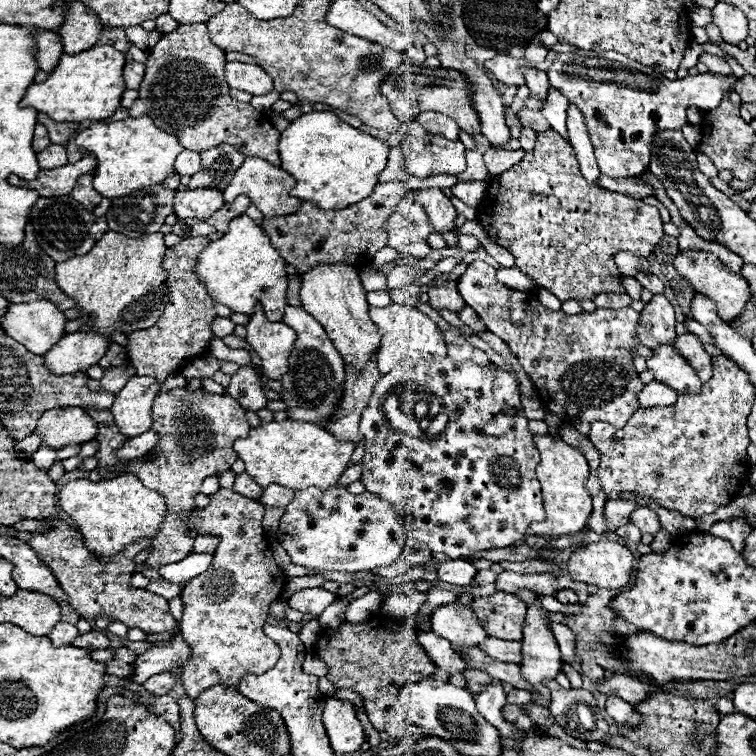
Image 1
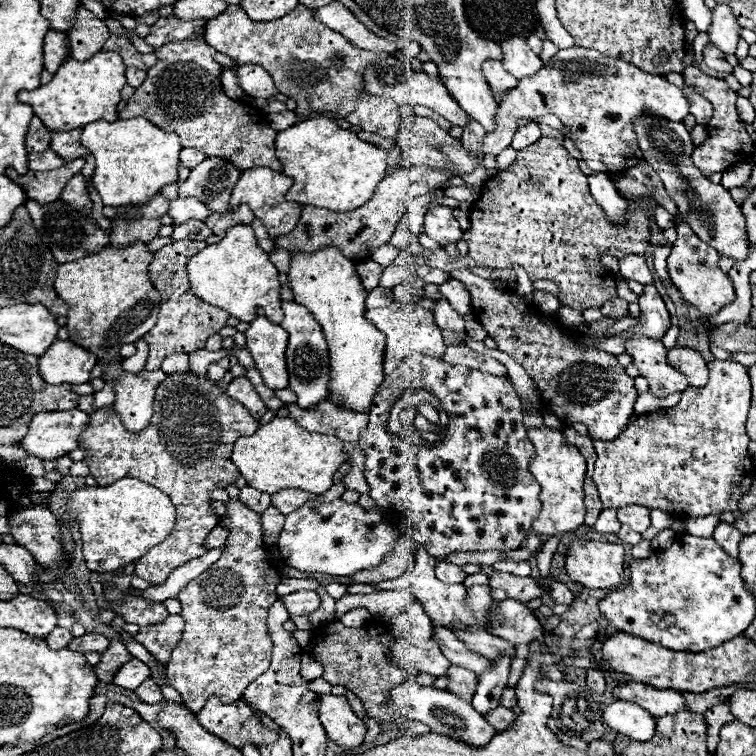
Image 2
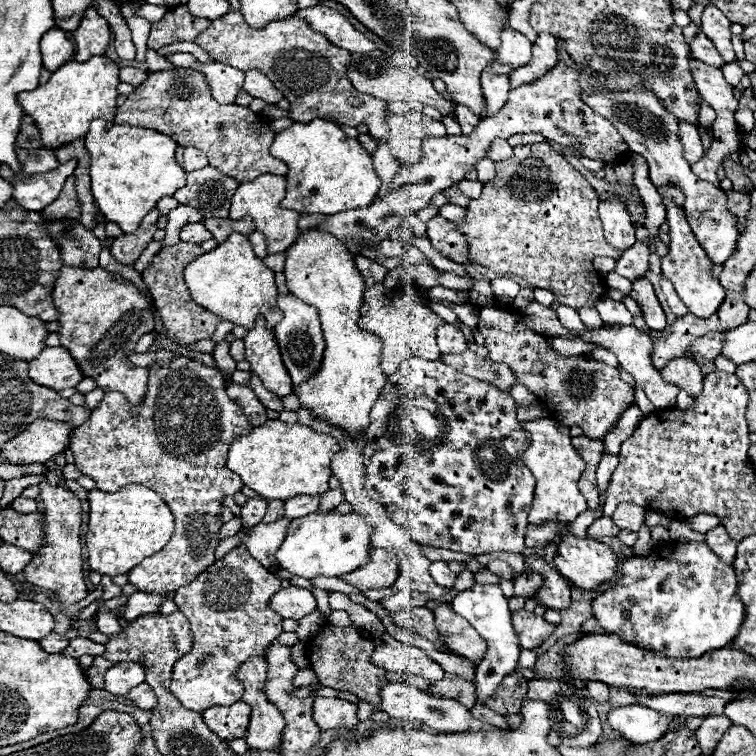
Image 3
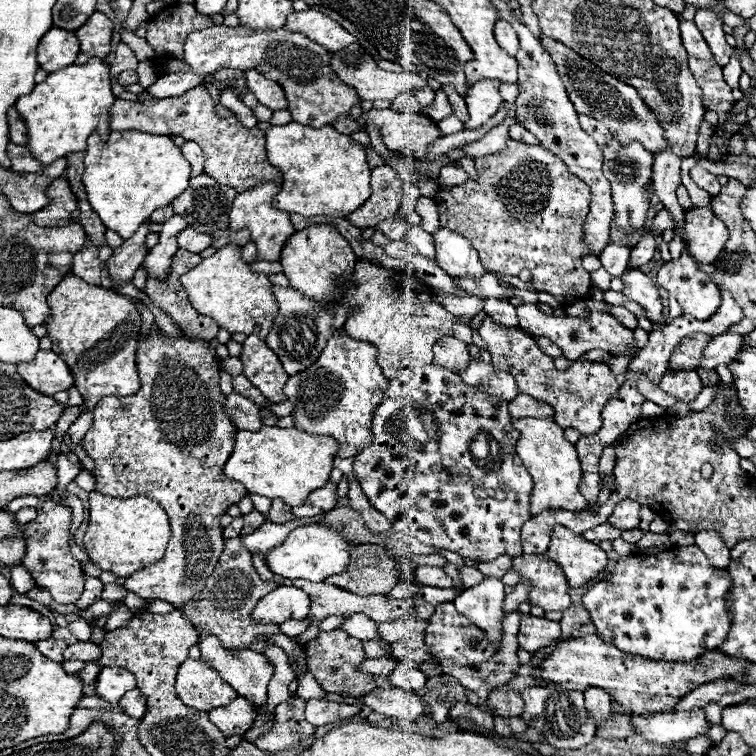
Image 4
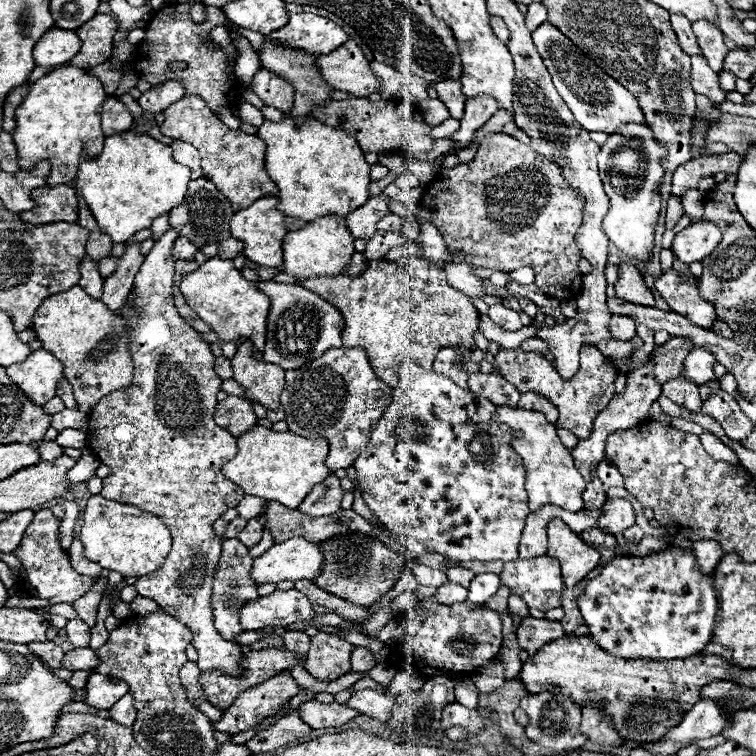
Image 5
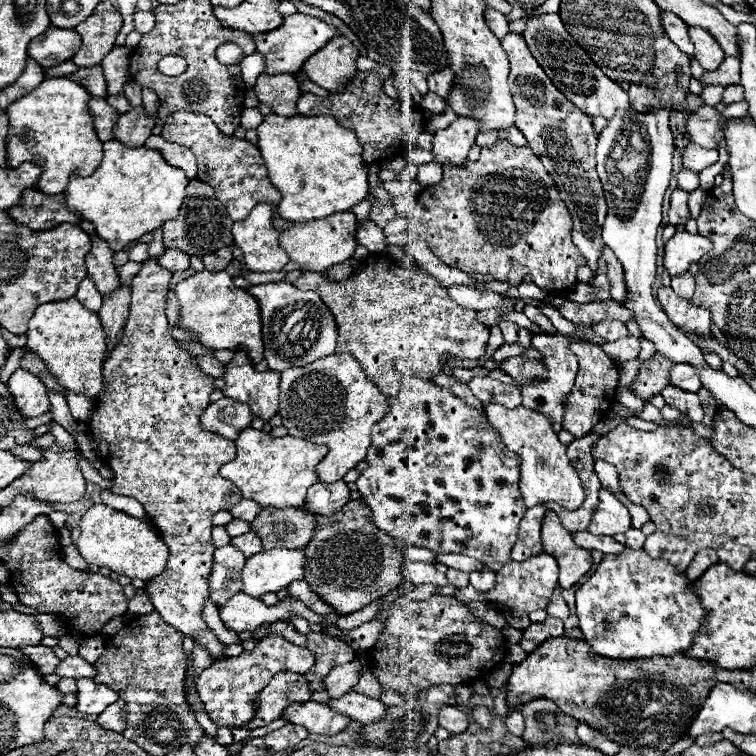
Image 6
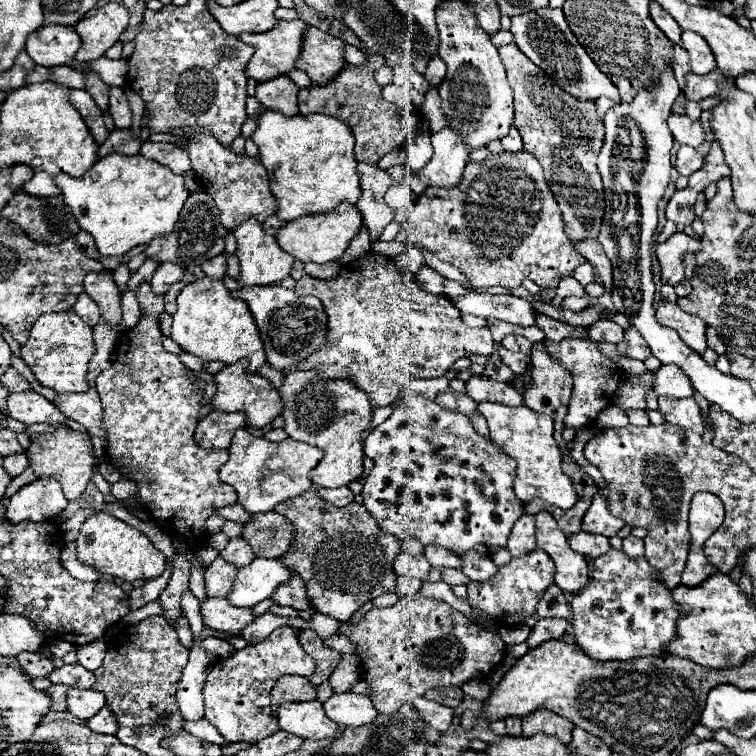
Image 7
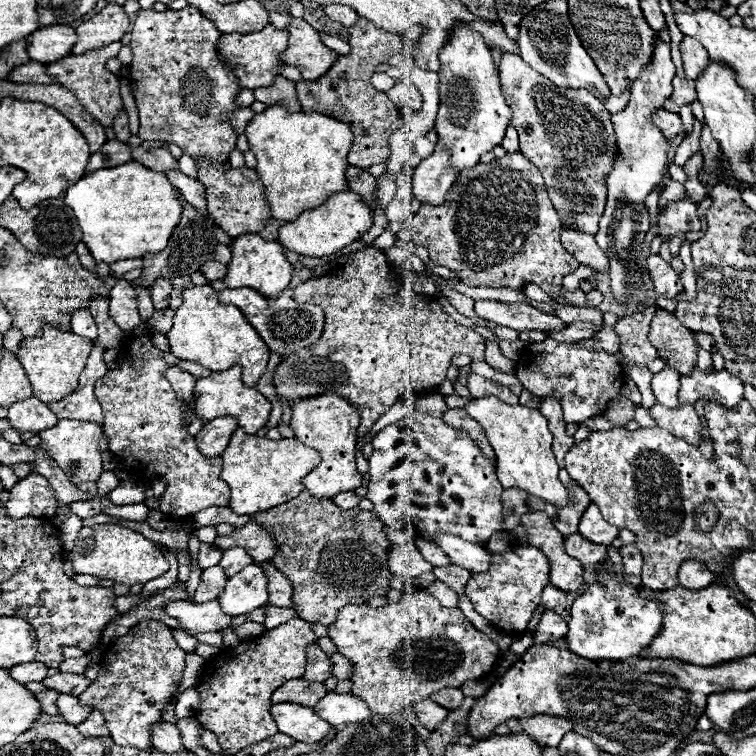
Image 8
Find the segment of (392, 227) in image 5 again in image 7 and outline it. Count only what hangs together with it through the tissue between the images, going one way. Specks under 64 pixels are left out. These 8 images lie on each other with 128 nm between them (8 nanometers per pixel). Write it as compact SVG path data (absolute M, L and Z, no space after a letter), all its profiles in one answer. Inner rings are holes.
M358 162L358 174L362 196L356 206L364 216L364 222L370 230L370 238L378 240L384 226L394 220L394 210L384 202L384 192L394 184L394 180L386 174L386 170L364 162Z

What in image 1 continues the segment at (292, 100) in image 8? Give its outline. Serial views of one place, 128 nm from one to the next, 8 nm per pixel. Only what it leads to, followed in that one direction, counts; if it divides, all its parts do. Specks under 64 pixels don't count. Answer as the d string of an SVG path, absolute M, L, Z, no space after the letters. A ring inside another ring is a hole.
M226 62L226 82L230 88L250 92L252 96L260 96L272 90L272 80L260 66L242 62Z

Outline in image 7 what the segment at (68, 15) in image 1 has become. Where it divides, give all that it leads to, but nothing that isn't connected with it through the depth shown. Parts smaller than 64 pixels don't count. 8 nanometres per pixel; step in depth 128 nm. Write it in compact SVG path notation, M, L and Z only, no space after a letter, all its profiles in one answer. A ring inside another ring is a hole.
M106 4L94 16L80 20L76 32L82 38L82 46L76 52L78 62L90 62L102 58L112 48L120 34L128 28L128 10L122 4Z

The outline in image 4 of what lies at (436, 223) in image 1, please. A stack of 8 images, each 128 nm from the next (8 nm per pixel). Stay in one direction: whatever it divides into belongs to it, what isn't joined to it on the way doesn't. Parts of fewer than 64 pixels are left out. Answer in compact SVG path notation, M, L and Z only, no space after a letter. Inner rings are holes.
M438 228L434 234L436 262L450 276L482 276L486 270L472 244L448 228Z

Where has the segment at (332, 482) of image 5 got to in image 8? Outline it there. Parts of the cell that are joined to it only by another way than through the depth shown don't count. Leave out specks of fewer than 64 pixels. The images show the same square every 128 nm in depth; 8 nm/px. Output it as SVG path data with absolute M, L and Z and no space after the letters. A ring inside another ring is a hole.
M340 492L332 498L332 502L344 510L350 510L350 508L356 508L358 502L360 502L360 496L356 496L354 492Z

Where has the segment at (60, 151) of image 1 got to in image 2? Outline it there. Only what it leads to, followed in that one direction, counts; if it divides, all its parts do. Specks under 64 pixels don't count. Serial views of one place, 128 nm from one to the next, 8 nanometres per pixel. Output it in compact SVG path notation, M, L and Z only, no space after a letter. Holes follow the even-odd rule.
M44 150L44 152L32 152L28 156L28 168L34 172L44 172L44 170L52 170L56 166L64 166L64 158L60 158L54 150Z

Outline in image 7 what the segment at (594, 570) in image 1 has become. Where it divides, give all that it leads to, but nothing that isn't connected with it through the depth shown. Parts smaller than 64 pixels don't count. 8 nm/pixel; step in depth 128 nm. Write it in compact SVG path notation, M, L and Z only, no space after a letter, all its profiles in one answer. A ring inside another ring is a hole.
M538 512L536 514L536 544L544 552L548 552L550 558L554 560L554 564L556 564L554 582L558 584L558 588L562 588L564 592L576 592L576 590L586 586L586 582L588 582L588 562L586 562L586 558L582 554L576 554L568 546L568 536L558 528L556 520L548 512Z

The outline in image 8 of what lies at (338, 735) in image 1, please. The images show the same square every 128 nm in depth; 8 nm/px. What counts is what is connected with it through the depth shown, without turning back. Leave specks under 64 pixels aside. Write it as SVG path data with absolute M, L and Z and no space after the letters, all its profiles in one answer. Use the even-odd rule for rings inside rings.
M284 702L284 704L274 704L270 712L278 724L278 730L282 734L292 736L296 742L306 742L306 744L320 742L332 728L326 720L314 714L314 708L310 706Z

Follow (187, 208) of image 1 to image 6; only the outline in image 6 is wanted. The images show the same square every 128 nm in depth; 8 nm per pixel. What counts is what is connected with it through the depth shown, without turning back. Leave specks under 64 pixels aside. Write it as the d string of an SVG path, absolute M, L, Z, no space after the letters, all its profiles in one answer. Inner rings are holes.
M156 258L146 260L142 264L142 270L132 278L130 314L122 326L124 336L104 362L104 380L108 386L96 400L96 410L88 420L88 428L92 440L98 444L104 464L110 466L114 472L110 490L114 494L130 496L142 502L148 518L162 532L162 538L168 544L170 558L166 570L160 576L148 580L144 586L150 596L150 602L164 618L164 622L172 624L176 630L202 644L214 660L224 660L224 644L206 626L202 610L206 600L210 598L208 578L212 572L216 550L210 536L212 516L220 510L230 510L242 500L240 490L236 490L232 482L220 478L218 474L224 462L236 458L236 448L232 440L222 438L214 432L206 432L200 426L200 416L210 404L210 394L214 392L214 378L204 374L196 366L198 358L192 356L188 350L180 348L178 340L170 336L172 326L166 318L166 294L170 278L172 272L164 270Z

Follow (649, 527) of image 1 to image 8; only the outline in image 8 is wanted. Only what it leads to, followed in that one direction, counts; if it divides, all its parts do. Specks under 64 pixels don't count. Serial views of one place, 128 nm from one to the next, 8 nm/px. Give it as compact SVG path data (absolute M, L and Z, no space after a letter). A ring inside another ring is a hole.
M590 504L584 512L584 516L580 518L580 528L578 532L588 538L590 542L596 542L596 544L606 544L610 546L612 540L618 536L620 528L618 526L612 526L608 524L602 514L600 514L600 508L596 504Z

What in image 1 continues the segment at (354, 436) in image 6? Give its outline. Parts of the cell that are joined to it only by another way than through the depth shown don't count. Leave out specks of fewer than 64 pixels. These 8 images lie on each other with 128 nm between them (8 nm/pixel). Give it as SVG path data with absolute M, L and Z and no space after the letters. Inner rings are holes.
M320 264L314 270L302 274L302 288L300 288L302 308L312 314L328 332L330 340L342 354L346 364L356 368L364 368L370 356L380 348L380 334L370 322L368 310L370 304L366 302L366 290L362 288L358 270L354 266L338 266L338 264Z

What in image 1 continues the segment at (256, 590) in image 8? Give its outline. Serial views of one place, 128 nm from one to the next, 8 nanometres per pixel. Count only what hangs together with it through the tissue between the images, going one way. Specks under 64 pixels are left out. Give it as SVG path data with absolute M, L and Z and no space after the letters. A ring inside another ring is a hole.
M312 486L308 490L296 492L292 502L286 506L284 516L280 518L278 542L288 552L290 560L298 566L334 570L334 572L368 572L368 570L390 566L392 562L396 562L406 538L412 538L408 531L404 532L404 526L408 524L402 522L394 506L388 506L388 502L376 498L370 492L356 496L356 494L350 494L346 488L338 488L338 486L330 486L326 490Z

